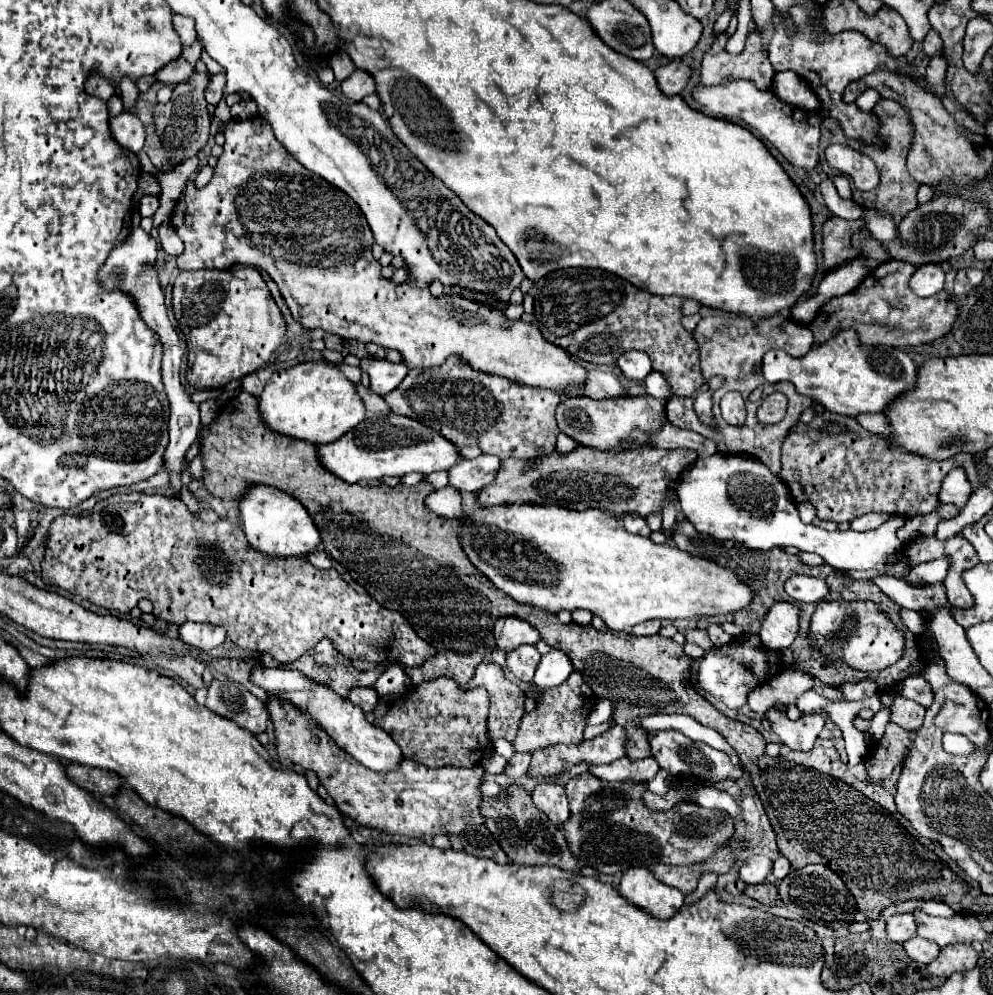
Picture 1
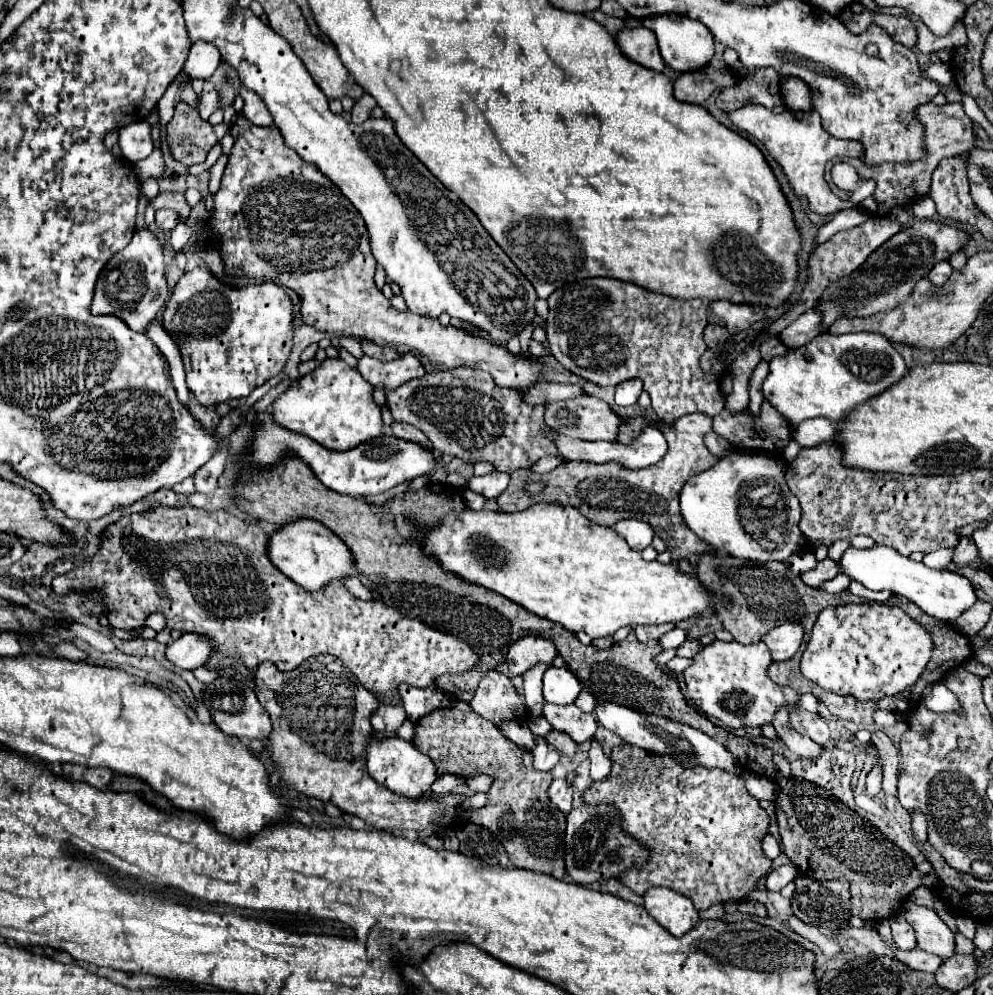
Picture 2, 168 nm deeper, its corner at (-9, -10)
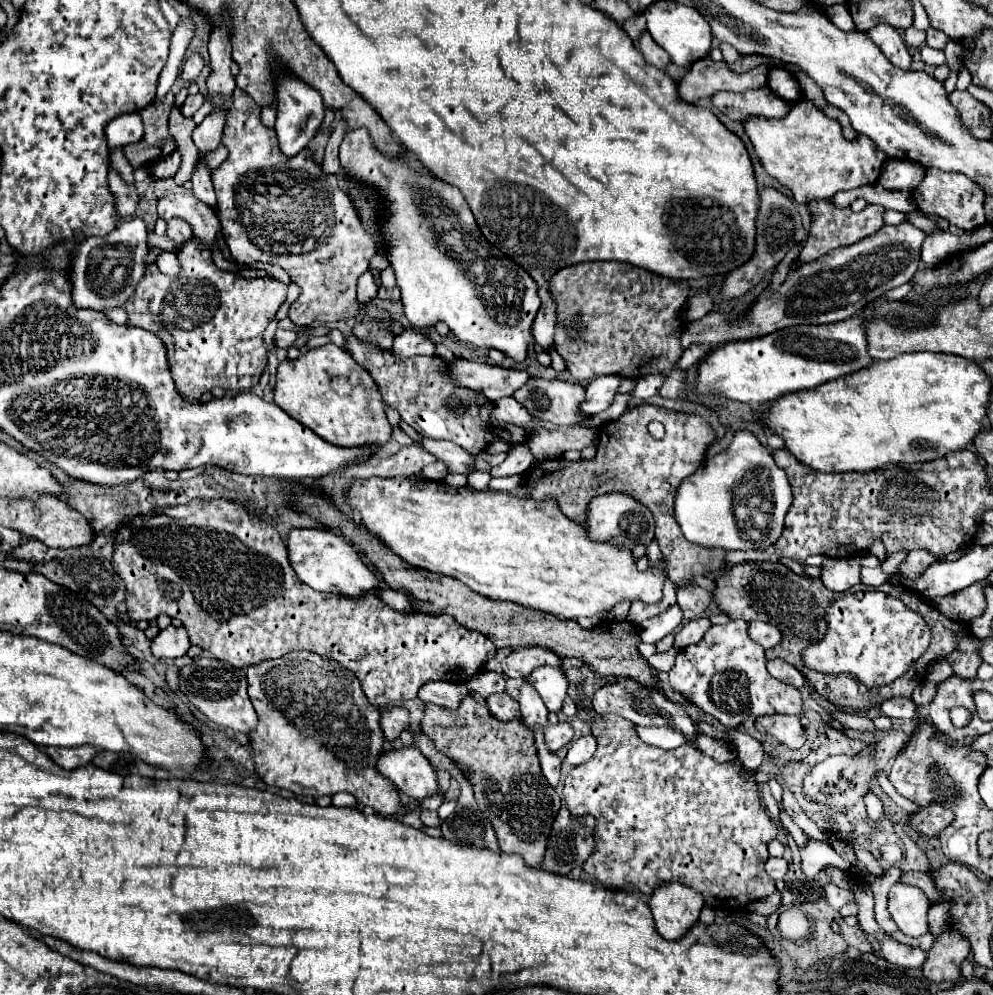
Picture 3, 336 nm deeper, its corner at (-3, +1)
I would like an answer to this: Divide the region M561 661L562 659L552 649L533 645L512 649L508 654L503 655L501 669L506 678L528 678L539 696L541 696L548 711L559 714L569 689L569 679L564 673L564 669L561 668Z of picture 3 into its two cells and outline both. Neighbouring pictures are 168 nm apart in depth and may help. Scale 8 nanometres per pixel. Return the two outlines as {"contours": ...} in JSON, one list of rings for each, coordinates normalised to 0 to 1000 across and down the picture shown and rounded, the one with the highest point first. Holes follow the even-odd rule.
{"contours":[[[[531,649],[516,652],[507,658],[505,672],[511,680],[532,681],[544,668],[565,669],[566,662],[556,652],[544,649]]],[[[544,668],[532,678],[552,715],[564,717],[573,692],[573,682],[565,669]]]]}

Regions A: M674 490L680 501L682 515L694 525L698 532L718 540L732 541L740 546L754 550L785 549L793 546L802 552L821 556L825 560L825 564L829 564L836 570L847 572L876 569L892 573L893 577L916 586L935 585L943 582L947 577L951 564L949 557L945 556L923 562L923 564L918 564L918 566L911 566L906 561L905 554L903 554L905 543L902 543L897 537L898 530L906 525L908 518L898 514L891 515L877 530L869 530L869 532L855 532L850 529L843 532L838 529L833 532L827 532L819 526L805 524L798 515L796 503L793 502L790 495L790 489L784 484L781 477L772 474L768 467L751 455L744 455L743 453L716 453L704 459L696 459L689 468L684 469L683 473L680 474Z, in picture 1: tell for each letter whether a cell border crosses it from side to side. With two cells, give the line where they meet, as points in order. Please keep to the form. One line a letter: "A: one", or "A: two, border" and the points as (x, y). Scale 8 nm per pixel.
A: one

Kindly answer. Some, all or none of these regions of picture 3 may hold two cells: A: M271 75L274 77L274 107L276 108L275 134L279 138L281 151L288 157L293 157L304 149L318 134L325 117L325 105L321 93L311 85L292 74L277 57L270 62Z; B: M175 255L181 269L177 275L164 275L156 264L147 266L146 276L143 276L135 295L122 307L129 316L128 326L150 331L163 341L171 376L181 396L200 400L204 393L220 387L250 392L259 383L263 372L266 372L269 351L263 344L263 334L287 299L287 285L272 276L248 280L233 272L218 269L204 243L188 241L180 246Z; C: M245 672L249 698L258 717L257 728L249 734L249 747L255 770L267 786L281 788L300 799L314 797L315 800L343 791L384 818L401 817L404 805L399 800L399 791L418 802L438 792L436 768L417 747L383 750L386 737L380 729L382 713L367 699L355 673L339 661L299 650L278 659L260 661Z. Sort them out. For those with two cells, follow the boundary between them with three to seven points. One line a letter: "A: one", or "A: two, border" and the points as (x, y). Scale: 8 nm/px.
A: one
B: one
C: two, border (383, 751), (376, 758), (375, 768), (399, 790)

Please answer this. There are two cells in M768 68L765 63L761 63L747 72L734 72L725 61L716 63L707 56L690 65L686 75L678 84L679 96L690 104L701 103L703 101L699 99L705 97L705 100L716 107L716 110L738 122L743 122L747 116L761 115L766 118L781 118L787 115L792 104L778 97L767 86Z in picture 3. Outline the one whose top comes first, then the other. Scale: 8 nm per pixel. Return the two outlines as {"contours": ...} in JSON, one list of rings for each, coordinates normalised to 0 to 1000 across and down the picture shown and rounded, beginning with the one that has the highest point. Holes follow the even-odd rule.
{"contours":[[[[714,56],[695,65],[691,75],[683,84],[684,96],[695,105],[713,101],[721,91],[748,92],[748,90],[771,85],[773,68],[770,63],[752,72],[736,71],[730,61],[717,61]]],[[[772,84],[748,92],[721,91],[713,102],[721,111],[743,123],[748,123],[752,117],[787,119],[798,107],[779,94]]]]}

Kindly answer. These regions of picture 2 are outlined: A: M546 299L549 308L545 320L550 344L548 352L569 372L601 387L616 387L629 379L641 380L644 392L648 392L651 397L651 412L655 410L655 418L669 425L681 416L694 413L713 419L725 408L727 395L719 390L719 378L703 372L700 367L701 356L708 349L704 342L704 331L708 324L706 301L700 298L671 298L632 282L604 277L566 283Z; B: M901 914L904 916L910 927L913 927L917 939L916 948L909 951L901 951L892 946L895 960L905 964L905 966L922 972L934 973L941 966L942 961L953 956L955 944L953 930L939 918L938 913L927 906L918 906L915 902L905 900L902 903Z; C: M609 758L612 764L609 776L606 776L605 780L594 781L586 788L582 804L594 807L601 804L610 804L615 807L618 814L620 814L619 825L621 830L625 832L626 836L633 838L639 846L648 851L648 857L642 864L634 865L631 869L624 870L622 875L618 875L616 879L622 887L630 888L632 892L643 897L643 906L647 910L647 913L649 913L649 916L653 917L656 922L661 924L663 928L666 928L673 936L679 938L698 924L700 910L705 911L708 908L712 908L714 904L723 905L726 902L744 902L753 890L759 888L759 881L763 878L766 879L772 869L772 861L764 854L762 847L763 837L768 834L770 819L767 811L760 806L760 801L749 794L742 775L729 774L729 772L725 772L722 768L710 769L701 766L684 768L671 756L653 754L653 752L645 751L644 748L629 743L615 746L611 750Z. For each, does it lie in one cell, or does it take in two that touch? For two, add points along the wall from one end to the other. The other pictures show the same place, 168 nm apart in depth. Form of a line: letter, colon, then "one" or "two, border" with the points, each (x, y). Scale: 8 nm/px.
A: one
B: two, border (916, 948), (934, 953), (942, 960)
C: two, border (643, 896), (653, 886), (669, 887), (685, 895), (698, 911)

